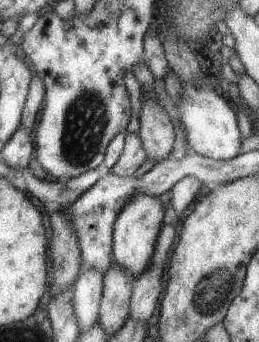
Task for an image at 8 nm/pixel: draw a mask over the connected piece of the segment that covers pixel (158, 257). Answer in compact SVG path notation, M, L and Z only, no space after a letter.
M163 224L149 267L133 281L128 310L129 318L146 322L152 315L155 303L161 295L163 263L165 263L169 246L173 245L173 239L175 239L174 227Z

